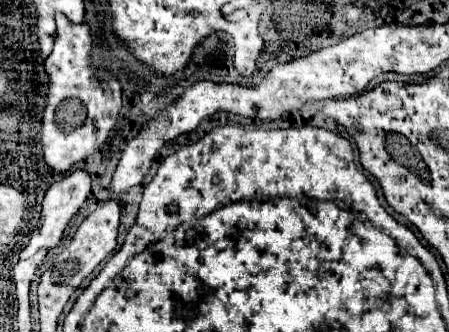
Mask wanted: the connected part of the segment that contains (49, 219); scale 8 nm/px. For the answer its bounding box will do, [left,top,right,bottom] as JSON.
[28,171,90,253]

